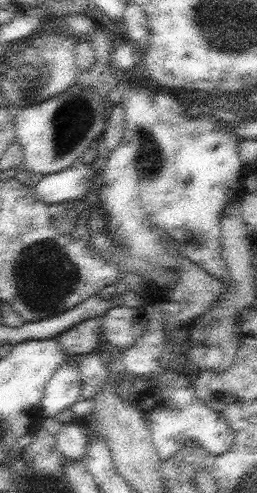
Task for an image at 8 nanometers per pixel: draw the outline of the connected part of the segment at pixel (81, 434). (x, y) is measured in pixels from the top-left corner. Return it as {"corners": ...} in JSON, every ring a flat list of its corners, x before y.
{"corners":[[82,420,63,423,61,430,55,434,59,452,69,460,82,460,89,446,89,433]]}

